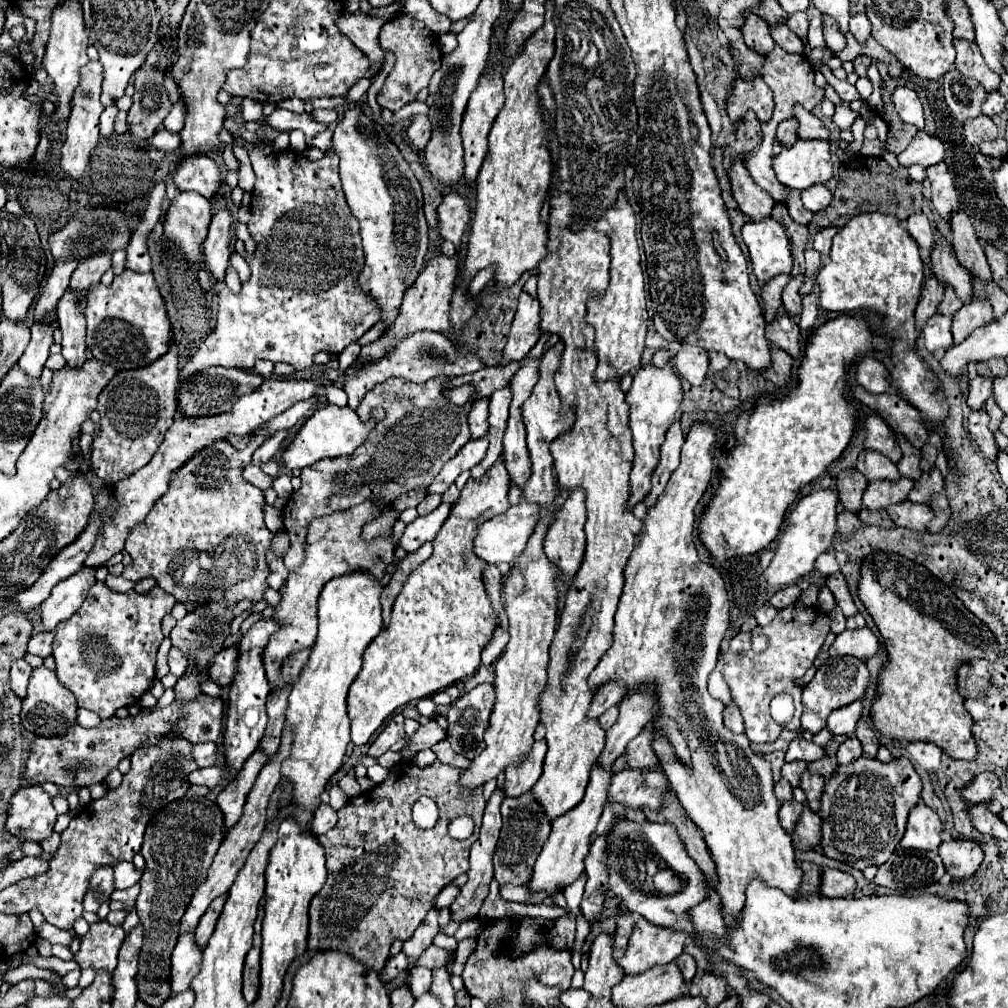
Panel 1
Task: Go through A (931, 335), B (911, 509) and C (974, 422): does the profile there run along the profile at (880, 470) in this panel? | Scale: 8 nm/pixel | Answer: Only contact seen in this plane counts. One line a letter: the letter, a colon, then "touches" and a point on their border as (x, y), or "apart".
A: apart
B: apart
C: apart

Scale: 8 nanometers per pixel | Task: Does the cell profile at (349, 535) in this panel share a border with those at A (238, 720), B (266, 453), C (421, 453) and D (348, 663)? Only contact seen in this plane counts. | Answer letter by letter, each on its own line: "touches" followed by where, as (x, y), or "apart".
A: touches (265, 648)
B: apart
C: touches (330, 514)
D: touches (330, 580)

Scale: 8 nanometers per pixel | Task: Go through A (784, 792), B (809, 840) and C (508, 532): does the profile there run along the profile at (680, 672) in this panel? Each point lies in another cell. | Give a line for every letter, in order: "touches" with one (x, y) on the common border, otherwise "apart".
A: touches (775, 794)
B: touches (792, 842)
C: apart

